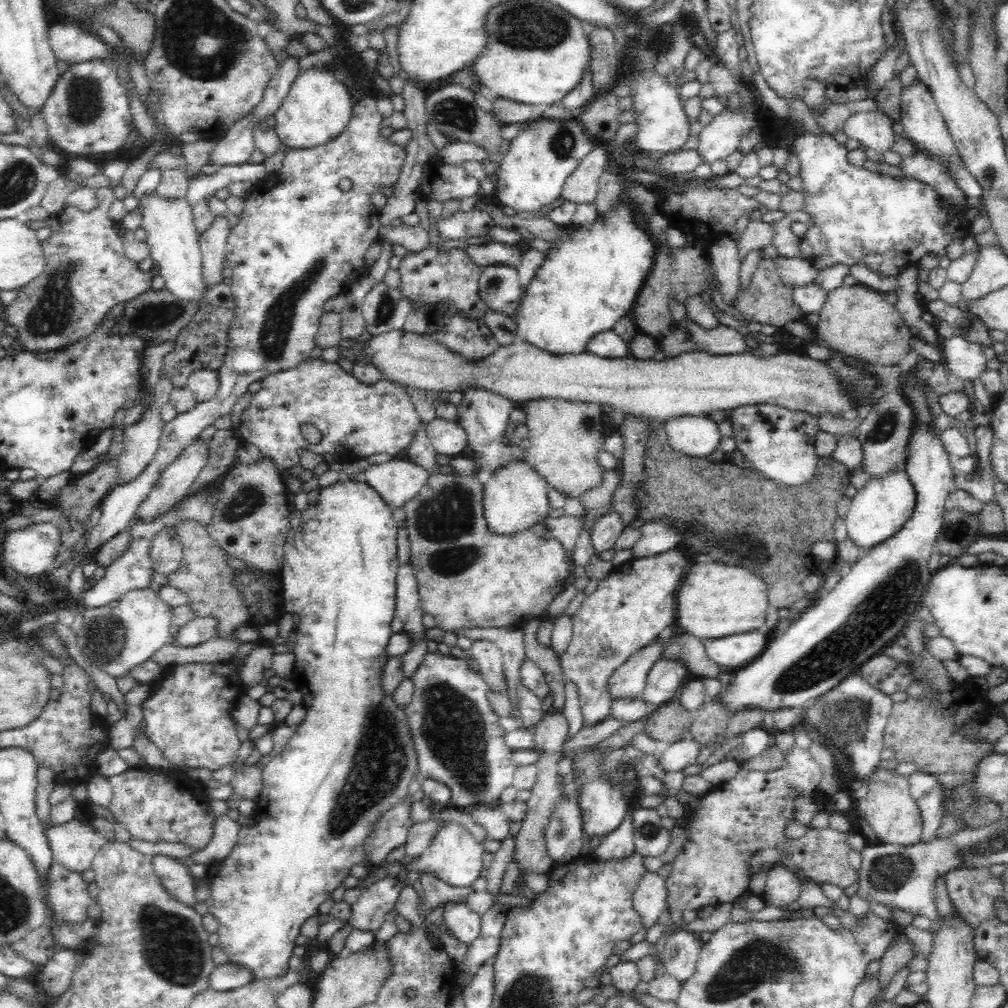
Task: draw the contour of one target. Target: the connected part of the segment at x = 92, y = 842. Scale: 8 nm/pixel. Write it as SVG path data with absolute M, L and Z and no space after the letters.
M73 817L68 822L50 827L45 835L53 860L65 869L79 873L91 868L92 859L107 842L92 825Z

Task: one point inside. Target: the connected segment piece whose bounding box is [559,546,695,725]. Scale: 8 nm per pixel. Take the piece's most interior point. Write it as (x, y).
(637, 602)

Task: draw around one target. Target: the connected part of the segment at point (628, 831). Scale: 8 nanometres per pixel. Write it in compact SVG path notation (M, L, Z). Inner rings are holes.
M637 808L626 810L622 822L616 830L606 834L600 844L593 850L593 857L600 860L622 860L635 852L633 814Z

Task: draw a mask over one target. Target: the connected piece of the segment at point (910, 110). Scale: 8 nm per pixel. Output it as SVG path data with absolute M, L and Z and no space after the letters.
M916 81L916 84L912 84L910 88L904 88L902 91L902 106L900 106L900 110L902 126L904 126L909 140L914 144L916 150L926 153L930 158L934 159L934 161L938 161L940 165L944 166L946 172L948 172L948 176L954 179L958 188L961 188L962 191L965 192L967 204L980 210L983 188L973 177L973 174L970 174L970 171L964 164L963 158L957 151L955 142L952 136L950 136L945 118L938 110L929 89L924 84L921 84L920 81Z

